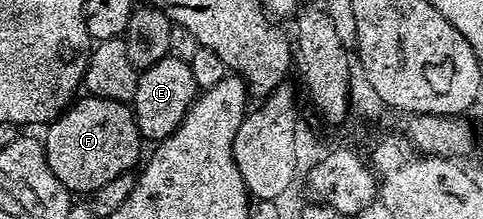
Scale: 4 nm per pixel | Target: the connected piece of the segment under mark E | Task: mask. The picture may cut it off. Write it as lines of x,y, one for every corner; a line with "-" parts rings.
172,54
165,56
155,66
144,69
138,75
135,98
131,101
133,115
137,118
137,128
146,141
165,140
179,125
199,95
195,78
191,74
189,62

